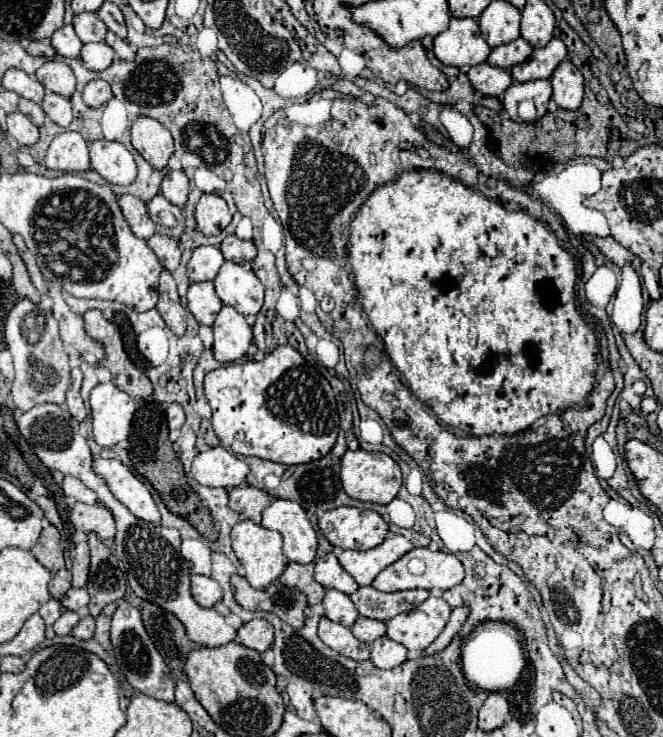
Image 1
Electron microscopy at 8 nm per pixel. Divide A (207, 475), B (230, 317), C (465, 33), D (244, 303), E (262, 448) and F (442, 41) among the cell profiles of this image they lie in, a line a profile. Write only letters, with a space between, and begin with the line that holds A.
A
B
C F
D
E

